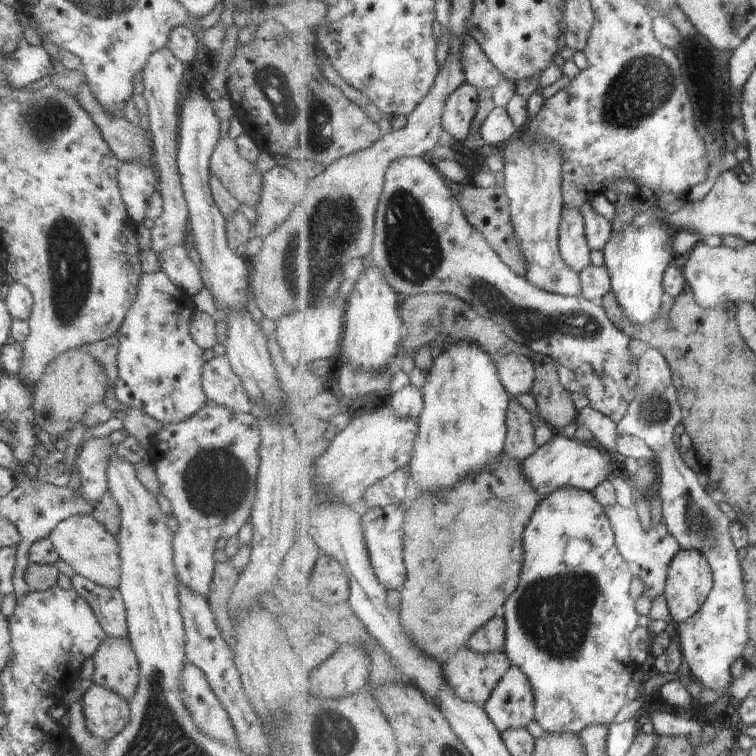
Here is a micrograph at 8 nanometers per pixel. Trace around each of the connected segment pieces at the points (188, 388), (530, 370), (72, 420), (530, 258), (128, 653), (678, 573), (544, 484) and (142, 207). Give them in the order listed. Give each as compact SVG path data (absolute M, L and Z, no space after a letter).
M162 270L154 273L143 273L139 280L136 300L124 316L120 325L118 338L118 354L116 366L118 378L114 382L115 397L123 408L135 407L144 414L151 415L162 423L177 423L194 416L208 398L202 386L204 350L194 342L189 326L194 307L190 296L172 281Z
M508 354L499 363L500 376L512 396L522 396L535 389L536 365L526 354Z
M88 345L73 347L58 354L45 368L38 384L32 386L34 422L53 439L81 422L93 404L104 403L110 380L100 364L86 352Z
M521 133L515 142L505 145L505 182L507 194L511 198L512 222L516 228L516 240L524 250L524 258L528 262L526 277L534 286L548 290L548 292L562 294L567 297L584 298L583 280L581 273L576 272L566 260L560 246L560 230L564 220L564 206L567 206L563 193L564 150L558 142L550 138L542 138L540 142L526 140L526 133Z
M107 636L96 649L93 661L94 684L106 686L130 702L136 692L140 674L140 664L132 650L130 638Z
M682 548L675 561L672 562L669 575L665 596L669 600L673 620L679 626L689 618L694 617L707 604L707 599L711 596L712 589L715 588L715 571L703 552L697 549Z
M563 434L554 436L546 446L536 450L536 454L532 454L523 464L528 482L534 484L542 498L548 498L556 490L566 486L594 493L603 482L612 479L619 472L618 460L597 442L571 440Z
M120 162L117 181L129 217L135 224L144 222L146 218L146 208L148 208L148 200L150 200L150 196L154 194L154 190L157 190L158 178L156 169L153 168L150 170L148 166L144 166L144 164L140 164L140 162Z

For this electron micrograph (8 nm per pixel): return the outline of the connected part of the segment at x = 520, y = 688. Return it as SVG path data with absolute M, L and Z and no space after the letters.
M511 666L485 709L503 733L506 730L526 728L537 720L536 690L524 668Z

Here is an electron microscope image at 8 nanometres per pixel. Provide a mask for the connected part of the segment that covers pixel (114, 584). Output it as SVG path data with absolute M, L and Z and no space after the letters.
M76 515L60 522L47 538L52 542L58 556L80 576L96 584L117 589L120 586L120 546L117 536L112 536L95 518L86 515Z

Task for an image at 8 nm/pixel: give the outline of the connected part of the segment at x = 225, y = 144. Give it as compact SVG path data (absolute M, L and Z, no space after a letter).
M219 138L212 153L209 169L239 204L255 206L262 192L262 170L240 155L234 139Z

